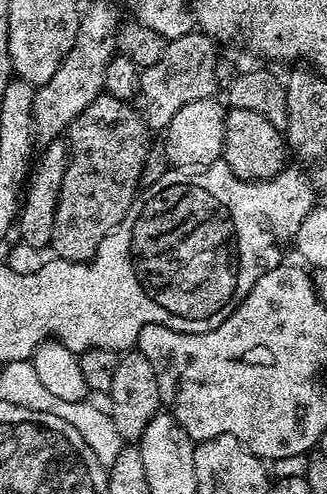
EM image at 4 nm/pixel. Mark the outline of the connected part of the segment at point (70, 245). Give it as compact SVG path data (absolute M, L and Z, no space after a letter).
M102 94L99 98L93 100L85 110L77 116L74 121L67 127L65 132L65 142L67 144L67 168L65 169L65 177L61 181L61 197L57 201L57 213L53 217L53 233L51 234L50 250L54 252L58 258L68 259L74 263L86 263L90 261L97 253L97 249L101 245L101 241L105 241L105 237L110 231L127 216L127 210L131 207L131 202L135 200L137 192L140 190L141 184L139 178L143 172L145 165L145 157L147 156L147 148L149 146L149 129L143 124L143 117L138 110L130 102L123 102L113 98L109 94Z

